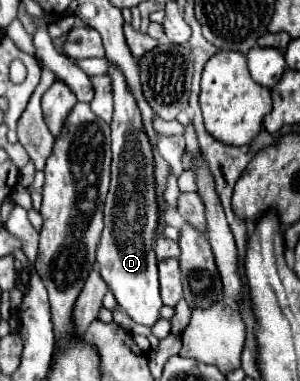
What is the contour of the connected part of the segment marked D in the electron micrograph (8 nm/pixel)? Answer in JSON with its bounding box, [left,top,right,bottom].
[96,61,160,327]

